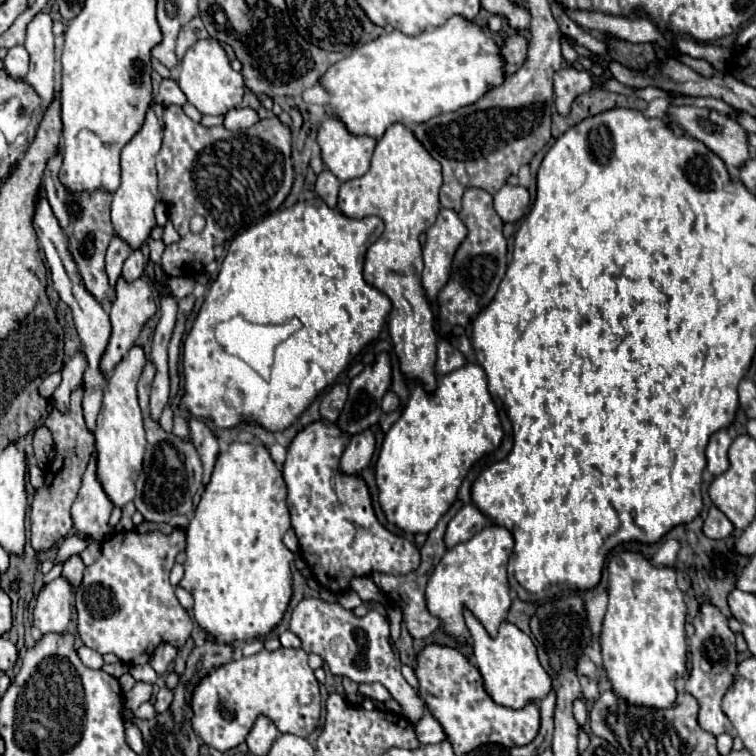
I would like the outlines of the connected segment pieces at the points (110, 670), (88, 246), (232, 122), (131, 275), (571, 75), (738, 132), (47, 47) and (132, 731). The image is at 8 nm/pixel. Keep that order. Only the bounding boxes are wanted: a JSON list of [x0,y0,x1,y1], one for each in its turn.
[[102,661,129,679],[69,192,115,304],[223,108,259,130],[121,250,145,282],[553,70,595,114],[667,106,749,168],[25,14,55,112],[125,720,143,750]]

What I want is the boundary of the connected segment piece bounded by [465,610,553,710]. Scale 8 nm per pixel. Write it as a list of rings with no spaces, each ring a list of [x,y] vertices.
[[[465,610],[465,622],[473,638],[473,656],[477,668],[485,680],[487,692],[497,704],[521,710],[531,702],[539,704],[553,690],[553,680],[537,658],[537,646],[515,624],[503,622],[499,628],[499,636],[491,638],[481,626],[481,622],[469,610]]]

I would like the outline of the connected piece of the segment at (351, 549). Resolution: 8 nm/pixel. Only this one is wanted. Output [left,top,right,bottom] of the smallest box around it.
[283,420,421,594]

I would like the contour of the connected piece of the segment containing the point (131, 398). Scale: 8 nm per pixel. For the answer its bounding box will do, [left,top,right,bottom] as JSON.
[95,346,145,508]

